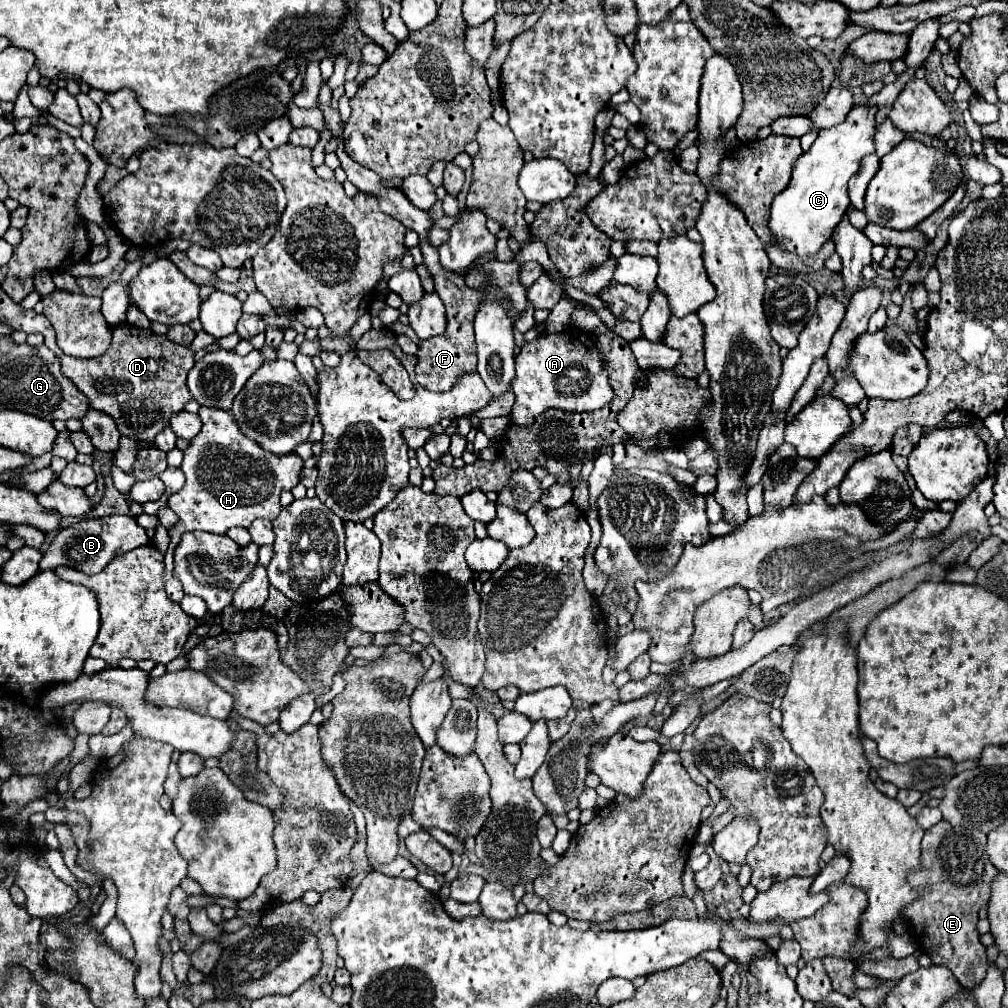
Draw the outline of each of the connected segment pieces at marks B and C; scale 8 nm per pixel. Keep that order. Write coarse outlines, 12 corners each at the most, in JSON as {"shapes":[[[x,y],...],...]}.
{"shapes":[[[135,516],[85,518],[55,534],[39,570],[97,574],[147,542]],[[877,106],[797,158],[775,196],[779,246],[813,256],[849,206],[849,178],[875,152]]]}

